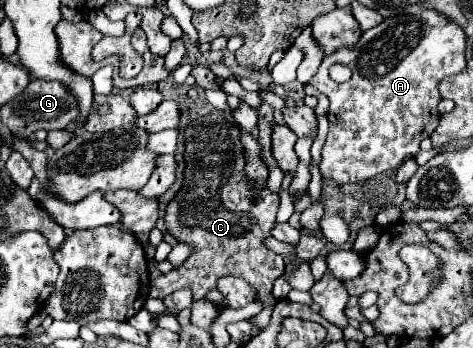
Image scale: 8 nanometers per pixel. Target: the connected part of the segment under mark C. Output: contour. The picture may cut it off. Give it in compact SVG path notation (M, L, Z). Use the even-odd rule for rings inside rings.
M210 112L194 118L184 128L184 160L186 160L184 182L182 182L182 188L176 192L174 200L166 206L164 224L166 224L166 230L178 242L184 242L192 248L192 254L180 268L151 280L148 297L163 300L180 288L189 287L194 292L194 298L204 298L208 290L216 288L218 278L240 276L256 286L258 300L262 300L264 306L272 306L274 304L272 284L278 276L282 276L284 260L264 246L264 238L270 236L270 230L276 224L276 210L278 210L280 198L278 194L270 192L268 186L264 184L260 188L260 196L252 200L254 180L250 180L244 172L246 156L244 156L244 146L240 142L240 128L232 124L228 118L224 118L222 112Z

